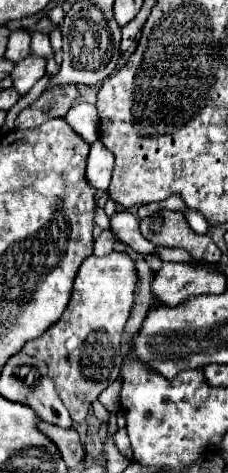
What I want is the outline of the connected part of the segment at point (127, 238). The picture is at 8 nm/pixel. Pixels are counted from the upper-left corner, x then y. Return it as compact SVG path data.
M121 210L121 212L115 212L111 216L111 232L115 234L115 238L123 244L127 244L129 248L133 248L135 252L139 254L153 254L155 252L155 246L151 242L147 242L139 232L139 222L137 218L127 212L127 210Z

